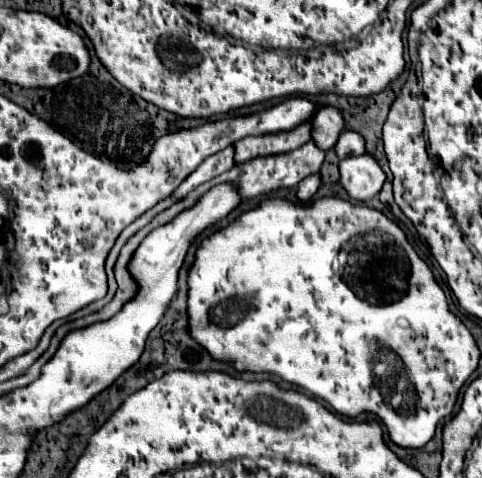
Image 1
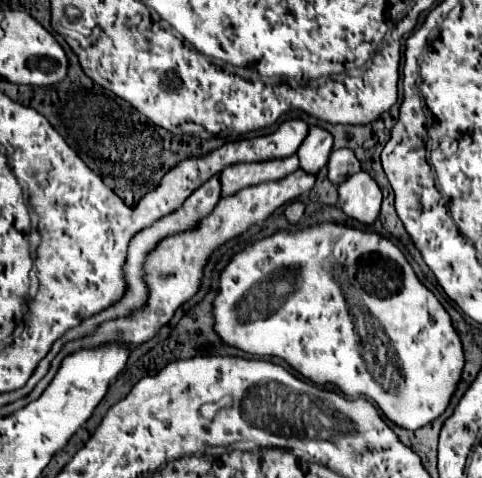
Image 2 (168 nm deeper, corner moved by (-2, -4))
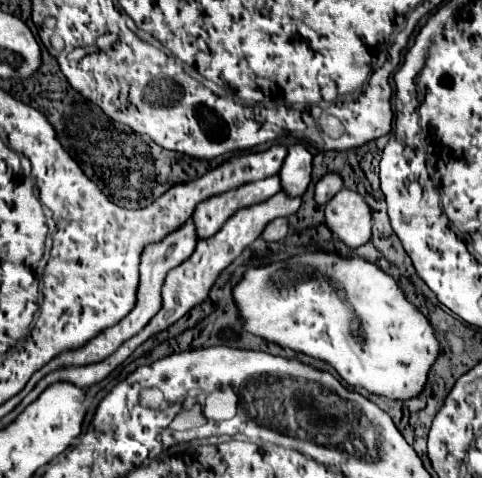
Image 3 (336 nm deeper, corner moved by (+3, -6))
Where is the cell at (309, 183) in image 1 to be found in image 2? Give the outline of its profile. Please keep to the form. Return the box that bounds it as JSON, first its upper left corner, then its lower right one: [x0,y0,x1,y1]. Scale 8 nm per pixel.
[285,200,305,222]

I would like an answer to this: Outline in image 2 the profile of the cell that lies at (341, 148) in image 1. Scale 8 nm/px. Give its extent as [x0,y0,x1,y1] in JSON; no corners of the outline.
[327,148,361,184]

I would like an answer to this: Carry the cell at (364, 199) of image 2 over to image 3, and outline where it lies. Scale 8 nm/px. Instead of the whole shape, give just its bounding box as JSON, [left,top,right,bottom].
[324,190,372,250]

